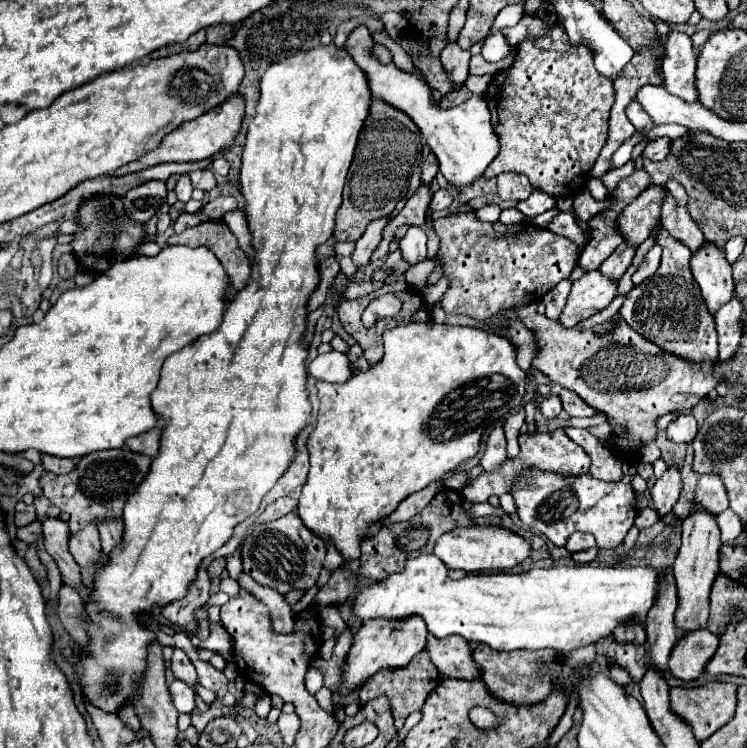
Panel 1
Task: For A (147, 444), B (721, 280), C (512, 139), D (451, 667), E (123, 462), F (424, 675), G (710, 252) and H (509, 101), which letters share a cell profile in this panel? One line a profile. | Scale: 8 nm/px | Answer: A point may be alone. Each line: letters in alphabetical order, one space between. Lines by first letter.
A
B G
C H
D
E
F

